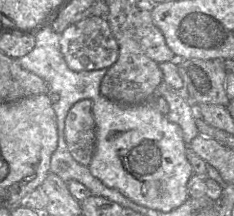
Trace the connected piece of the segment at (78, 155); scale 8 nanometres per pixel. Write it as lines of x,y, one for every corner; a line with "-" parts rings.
93,100
76,102
65,119
65,140
73,158
84,166
91,163
96,146
96,124
92,113

